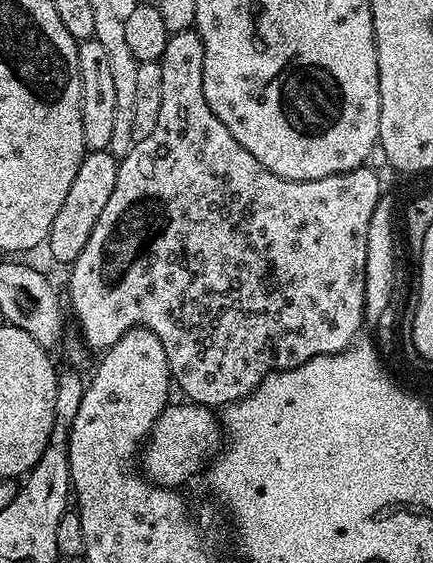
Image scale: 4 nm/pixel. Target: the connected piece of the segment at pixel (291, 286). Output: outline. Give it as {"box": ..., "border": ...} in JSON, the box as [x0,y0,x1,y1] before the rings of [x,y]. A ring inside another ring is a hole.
{"box":[67,28,383,406],"border":[[[188,28],[182,32],[174,32],[170,35],[167,46],[163,50],[160,58],[161,69],[163,70],[163,103],[159,105],[159,122],[155,125],[155,130],[151,130],[151,134],[147,134],[147,138],[136,141],[133,148],[127,155],[120,157],[117,165],[117,177],[115,178],[115,190],[111,190],[111,199],[107,201],[106,208],[103,209],[103,214],[99,214],[99,222],[95,222],[95,230],[91,230],[91,238],[87,238],[87,246],[83,246],[83,254],[79,254],[79,258],[68,269],[69,272],[69,300],[67,296],[67,304],[73,307],[73,316],[77,319],[77,324],[81,327],[81,336],[93,348],[104,350],[115,346],[115,342],[119,342],[119,338],[123,338],[123,334],[127,334],[127,330],[132,328],[146,328],[151,330],[159,338],[159,342],[163,342],[163,350],[167,350],[167,362],[169,363],[169,375],[172,383],[181,387],[181,392],[186,401],[203,404],[206,406],[231,406],[237,400],[244,400],[252,394],[252,392],[265,383],[267,376],[280,374],[284,368],[297,368],[303,362],[315,360],[327,354],[335,354],[336,352],[346,351],[358,339],[357,331],[360,330],[361,324],[365,320],[365,271],[367,270],[367,230],[371,226],[371,214],[375,214],[375,206],[383,198],[381,192],[381,180],[375,173],[369,169],[369,166],[362,166],[344,172],[343,174],[335,174],[328,176],[322,180],[284,180],[279,178],[279,174],[271,174],[271,170],[267,170],[267,166],[263,166],[263,162],[255,162],[255,157],[247,154],[247,150],[243,150],[243,146],[239,146],[239,142],[235,142],[234,135],[231,130],[227,130],[227,126],[223,126],[223,122],[219,118],[215,118],[215,114],[211,112],[211,106],[207,104],[207,98],[203,94],[203,42],[197,31],[193,28]]]}

